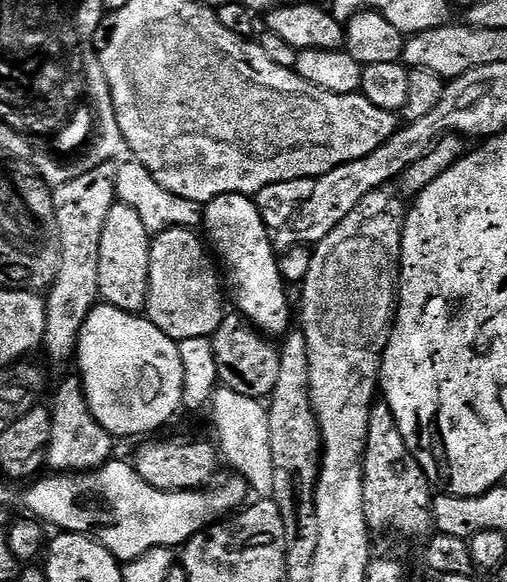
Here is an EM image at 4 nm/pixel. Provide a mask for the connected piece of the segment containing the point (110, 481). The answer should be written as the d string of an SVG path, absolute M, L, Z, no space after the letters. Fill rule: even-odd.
M113 458L107 464L90 472L48 474L45 480L39 480L31 485L33 488L24 496L25 506L32 511L29 513L45 525L53 524L56 530L94 534L95 539L121 562L138 558L146 554L146 550L179 549L187 544L191 536L197 536L204 528L241 511L250 500L248 483L235 474L228 474L221 484L216 482L195 492L163 492L147 484L131 463L123 464L119 458Z

